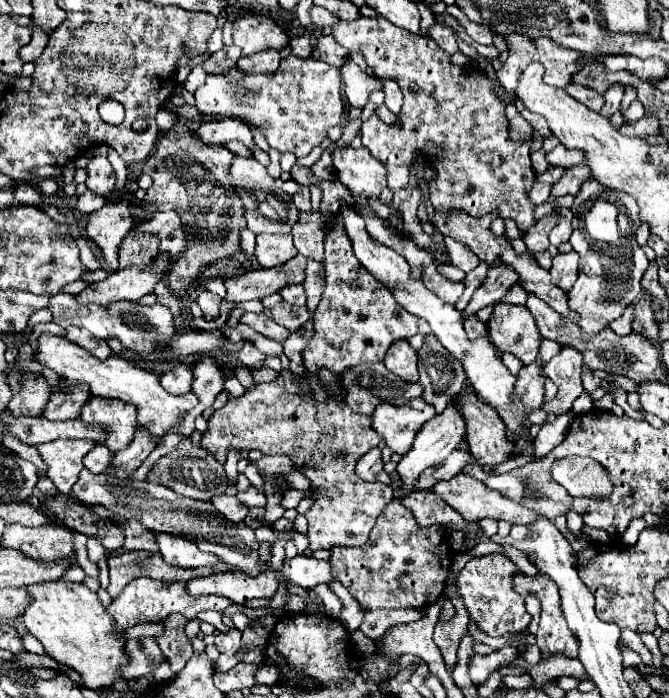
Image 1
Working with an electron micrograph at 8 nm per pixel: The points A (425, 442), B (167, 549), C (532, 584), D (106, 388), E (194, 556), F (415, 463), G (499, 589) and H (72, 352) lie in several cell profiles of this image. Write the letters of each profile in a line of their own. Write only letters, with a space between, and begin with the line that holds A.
A F
B E
C
D H
G

